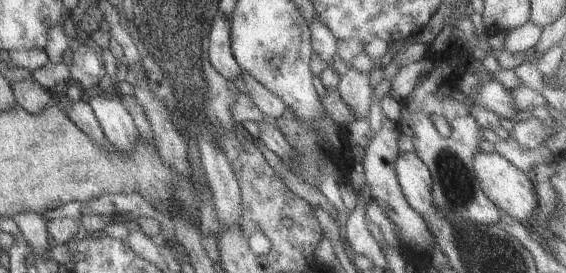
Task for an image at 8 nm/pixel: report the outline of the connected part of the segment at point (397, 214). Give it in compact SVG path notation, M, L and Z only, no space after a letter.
M385 115L382 116L379 130L373 134L373 137L368 140L367 146L364 148L364 156L359 162L363 165L365 174L364 184L371 192L371 198L381 204L381 208L385 210L385 214L389 216L389 220L395 224L397 234L401 236L401 242L407 244L413 251L419 248L419 251L426 250L432 252L431 238L429 238L429 230L423 223L423 220L417 215L413 208L405 202L399 190L397 180L395 178L395 170L393 170L393 162L397 157L398 151L396 148L397 139L400 134L398 124L389 120Z

